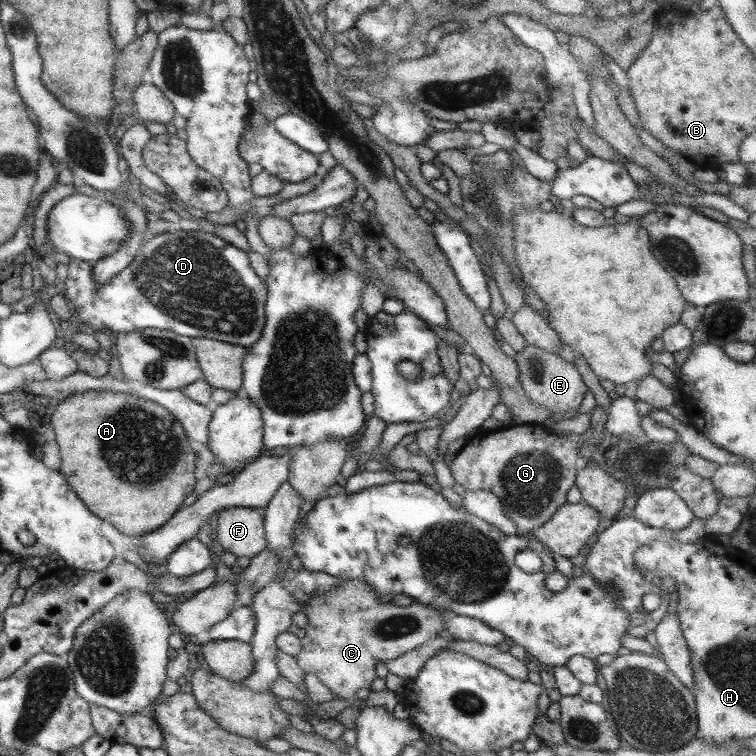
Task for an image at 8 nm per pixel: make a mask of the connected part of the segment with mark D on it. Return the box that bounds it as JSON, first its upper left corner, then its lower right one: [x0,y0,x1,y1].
[66,228,267,347]

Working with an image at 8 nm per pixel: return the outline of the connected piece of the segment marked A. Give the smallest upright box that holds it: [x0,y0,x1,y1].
[52,390,197,536]

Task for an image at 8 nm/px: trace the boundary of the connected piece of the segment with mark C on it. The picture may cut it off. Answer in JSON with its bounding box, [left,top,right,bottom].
[295,578,454,699]

